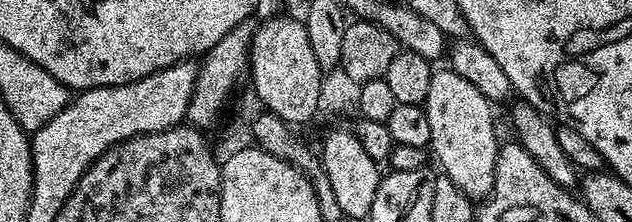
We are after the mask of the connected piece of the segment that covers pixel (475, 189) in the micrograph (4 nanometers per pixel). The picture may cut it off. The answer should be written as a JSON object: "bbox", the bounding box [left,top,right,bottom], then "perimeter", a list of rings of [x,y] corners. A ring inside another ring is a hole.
{"bbox":[422,68,498,200],"perimeter":[[[450,68],[443,69],[437,69],[433,73],[430,92],[426,92],[426,100],[422,104],[426,116],[430,116],[430,150],[444,169],[441,170],[443,177],[454,180],[454,184],[458,184],[458,188],[462,188],[468,198],[483,200],[492,192],[496,167],[498,141],[496,142],[496,122],[492,119],[494,106],[486,96],[482,96],[482,92],[478,92],[478,88],[474,88],[474,84],[462,80],[462,76],[458,76]]]}

